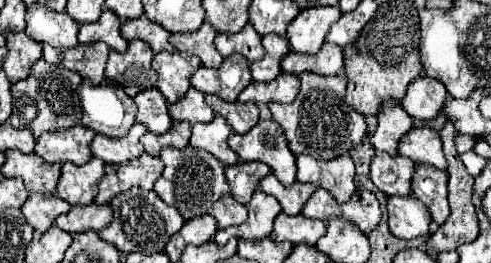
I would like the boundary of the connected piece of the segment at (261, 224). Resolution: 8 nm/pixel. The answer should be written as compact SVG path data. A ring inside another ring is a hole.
M256 190L252 200L246 204L246 208L248 208L248 220L238 226L230 226L226 230L218 230L214 236L218 244L226 244L228 238L232 236L246 240L262 240L272 234L272 222L282 212L280 202L274 196Z

